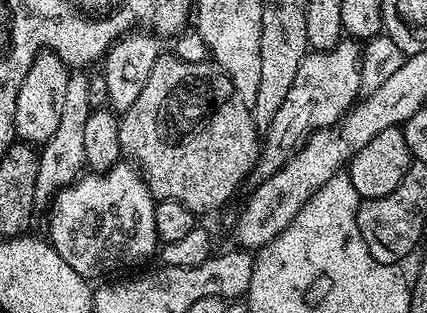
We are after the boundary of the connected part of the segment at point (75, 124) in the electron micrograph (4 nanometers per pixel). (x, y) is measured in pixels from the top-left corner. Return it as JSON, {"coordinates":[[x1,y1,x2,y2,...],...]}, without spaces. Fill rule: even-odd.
{"coordinates":[[76,72,71,75,66,84,66,96,62,100,62,117,58,119,58,128,50,140,39,147,40,163,38,164,38,184,34,188,34,200,37,207,44,208,56,197,58,190,71,186,77,178,85,173,83,127,89,112,90,88,89,75]]}

